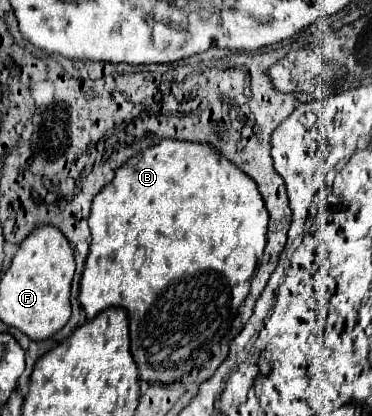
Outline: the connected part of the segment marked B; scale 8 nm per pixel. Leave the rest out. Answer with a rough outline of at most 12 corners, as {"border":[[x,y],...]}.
{"border":[[162,139],[92,201],[88,319],[210,359],[266,247],[252,177]]}

